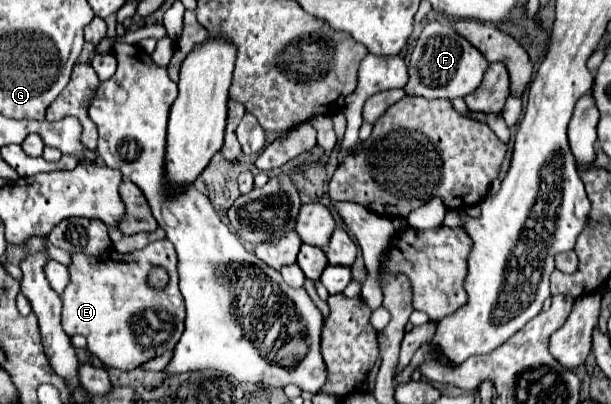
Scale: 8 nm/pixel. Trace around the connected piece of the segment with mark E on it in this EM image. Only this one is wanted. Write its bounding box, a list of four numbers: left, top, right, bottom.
[63,241,185,371]

